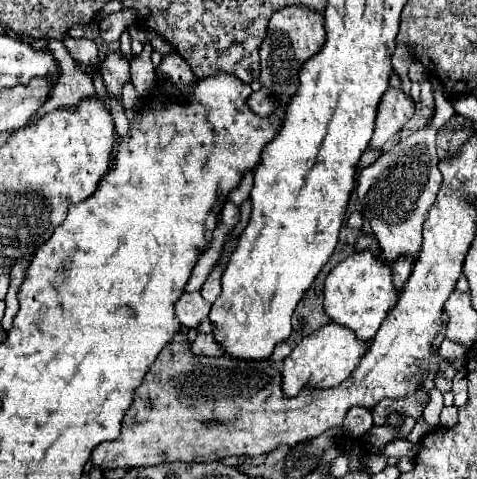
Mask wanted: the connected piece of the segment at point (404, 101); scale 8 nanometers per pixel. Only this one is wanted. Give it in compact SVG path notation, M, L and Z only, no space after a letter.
M389 88L377 108L377 118L375 118L375 134L369 142L371 148L383 148L391 136L395 136L401 126L413 116L415 112L415 102L405 96L401 88Z

